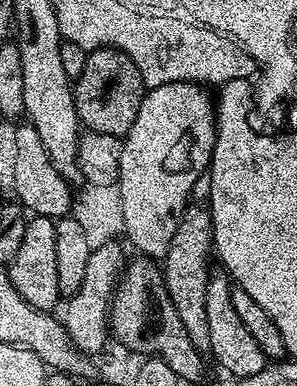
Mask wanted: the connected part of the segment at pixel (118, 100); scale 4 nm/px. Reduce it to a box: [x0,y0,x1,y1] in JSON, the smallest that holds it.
[74,49,146,138]

